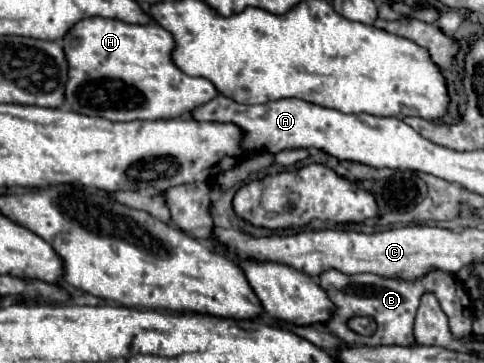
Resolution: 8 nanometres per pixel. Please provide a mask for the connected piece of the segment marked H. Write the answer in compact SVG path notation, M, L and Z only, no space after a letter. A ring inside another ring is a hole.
M83 18L61 40L69 72L65 84L65 104L85 116L101 116L113 122L127 120L161 120L189 114L195 106L217 96L215 86L207 78L193 78L183 74L171 62L173 36L159 24L127 24L115 18Z

